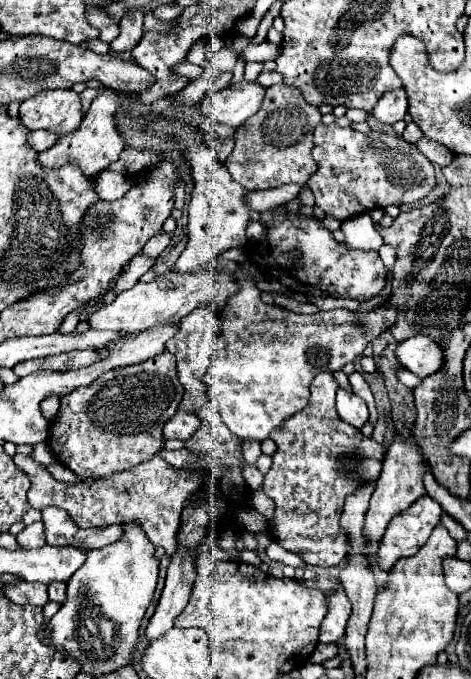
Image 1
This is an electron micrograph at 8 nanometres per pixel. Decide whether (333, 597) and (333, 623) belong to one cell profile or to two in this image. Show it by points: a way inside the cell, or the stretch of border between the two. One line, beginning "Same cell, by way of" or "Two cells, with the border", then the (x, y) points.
Same cell, by way of (337, 610)

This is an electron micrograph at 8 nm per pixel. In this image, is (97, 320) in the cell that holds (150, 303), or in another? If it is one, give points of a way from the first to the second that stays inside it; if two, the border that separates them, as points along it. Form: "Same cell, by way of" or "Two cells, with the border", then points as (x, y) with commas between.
Same cell, by way of (142, 306)

